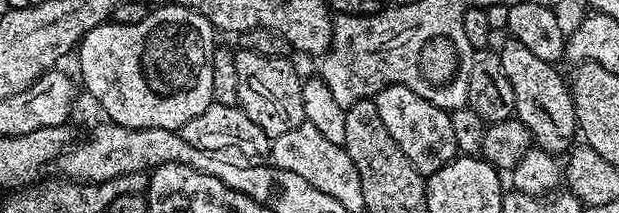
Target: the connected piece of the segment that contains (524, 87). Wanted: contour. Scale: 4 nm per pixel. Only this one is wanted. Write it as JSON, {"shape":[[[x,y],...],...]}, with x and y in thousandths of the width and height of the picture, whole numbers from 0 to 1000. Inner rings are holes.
{"shape":[[[817,174],[814,192],[806,216],[806,249],[813,338],[819,338],[819,376],[826,376],[826,413],[832,432],[832,545],[855,610],[866,700],[901,732],[911,728],[927,681],[935,629],[926,432],[914,352],[911,366],[895,296],[871,282],[871,263],[838,207],[838,188]]]}

